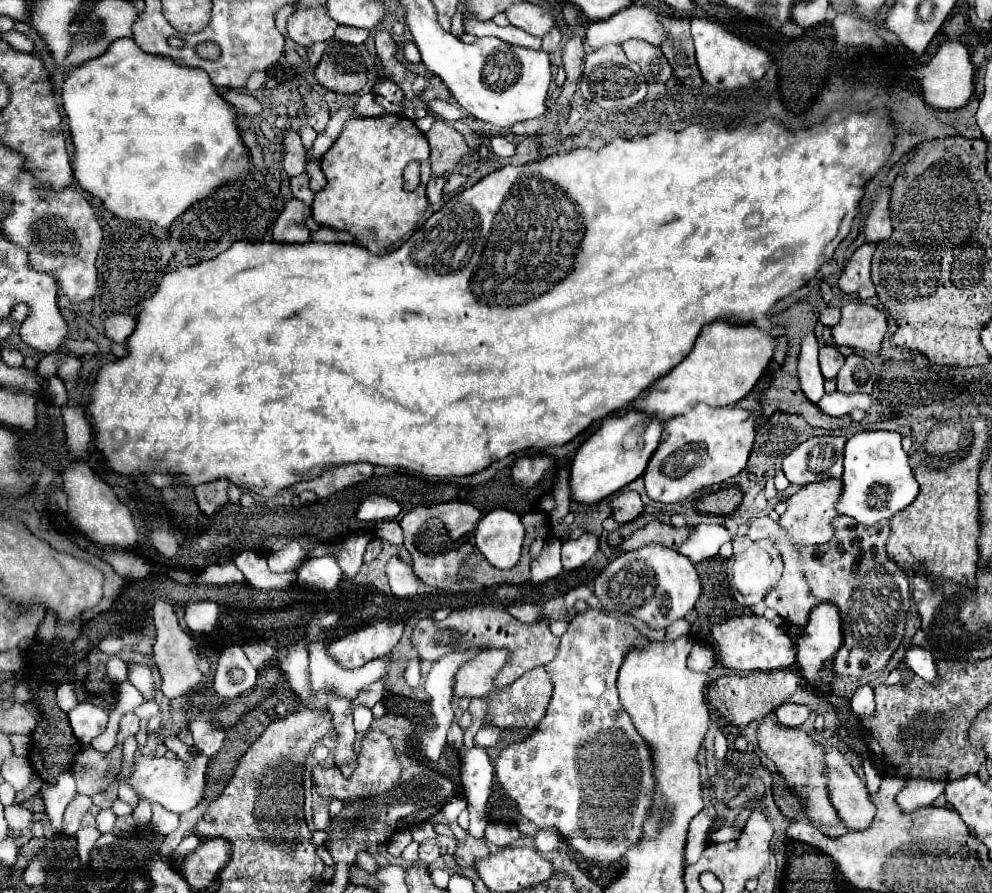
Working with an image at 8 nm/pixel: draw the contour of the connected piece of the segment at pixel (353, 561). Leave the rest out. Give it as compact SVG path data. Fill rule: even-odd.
M357 533L339 543L339 559L341 559L341 569L345 571L345 579L351 579L357 575L359 567L363 565L363 551L365 545L373 537L369 533Z

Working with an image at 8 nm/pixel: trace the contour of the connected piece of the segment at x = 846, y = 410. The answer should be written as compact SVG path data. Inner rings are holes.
M825 393L819 407L827 415L849 415L853 409L863 409L867 411L871 407L871 395L855 393L855 395L845 395L845 393Z

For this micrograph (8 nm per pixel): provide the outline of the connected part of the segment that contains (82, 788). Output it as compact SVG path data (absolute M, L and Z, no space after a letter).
M89 745L75 755L69 773L75 777L77 793L93 797L101 791L101 783L109 773L109 769L111 759Z

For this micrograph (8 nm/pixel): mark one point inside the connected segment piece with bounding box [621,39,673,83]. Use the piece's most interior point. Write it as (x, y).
(654, 66)

